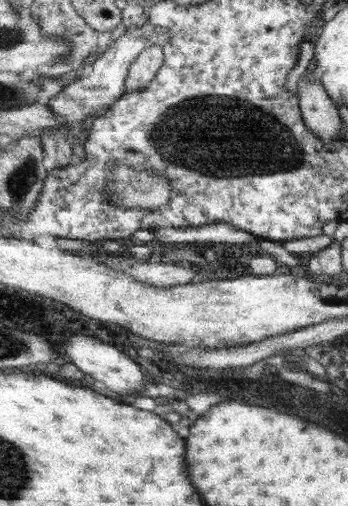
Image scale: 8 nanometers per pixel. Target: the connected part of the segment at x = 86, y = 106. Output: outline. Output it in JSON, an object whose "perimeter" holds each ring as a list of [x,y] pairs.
{"perimeter":[[[138,28],[129,31],[129,33],[121,34],[113,42],[115,46],[97,57],[93,63],[93,71],[88,77],[82,76],[65,86],[62,92],[51,97],[47,103],[55,111],[55,114],[65,118],[75,130],[82,127],[82,123],[89,116],[95,116],[103,108],[108,110],[115,102],[118,102],[126,93],[126,77],[129,74],[131,64],[137,60],[142,50],[145,50],[149,44],[153,44],[153,42],[141,37]]]}

